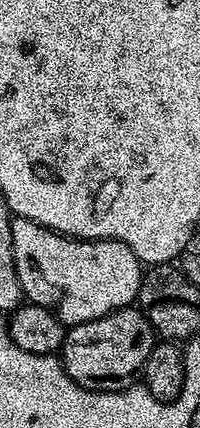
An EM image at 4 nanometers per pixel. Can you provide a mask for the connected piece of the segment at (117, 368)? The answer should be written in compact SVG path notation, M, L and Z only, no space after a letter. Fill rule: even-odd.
M134 306L122 307L100 319L74 324L66 332L61 350L63 368L74 383L85 389L119 391L124 381L134 380L131 378L142 372L156 342L157 333L143 312Z

